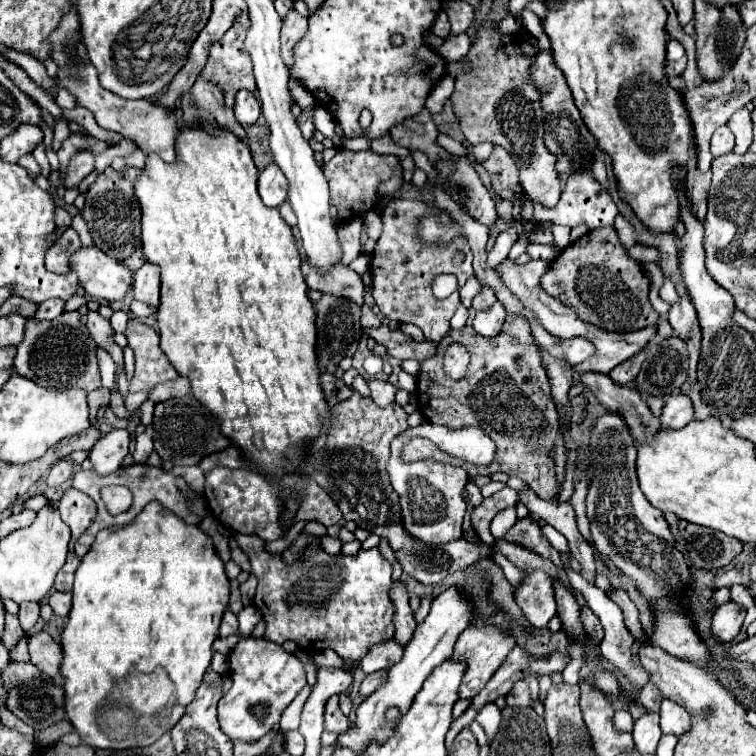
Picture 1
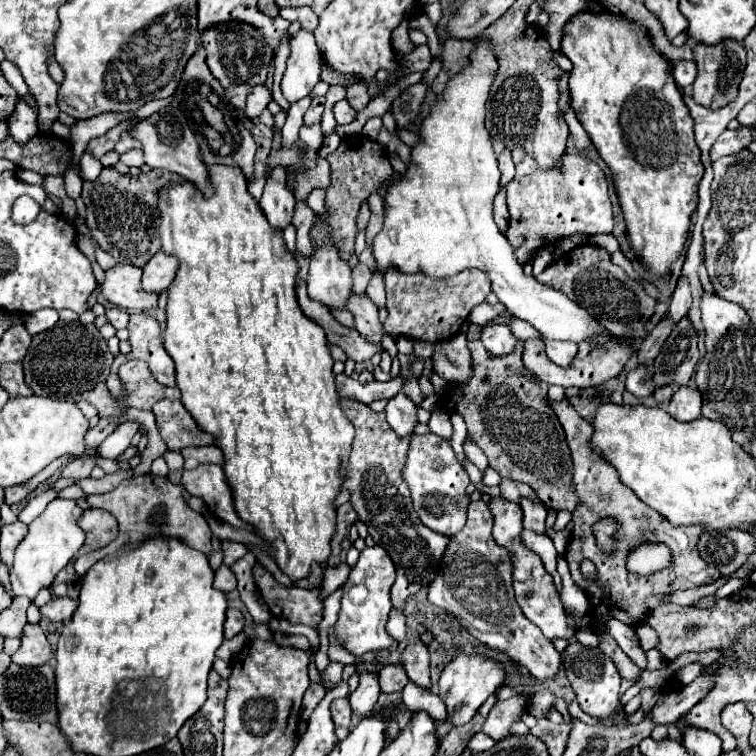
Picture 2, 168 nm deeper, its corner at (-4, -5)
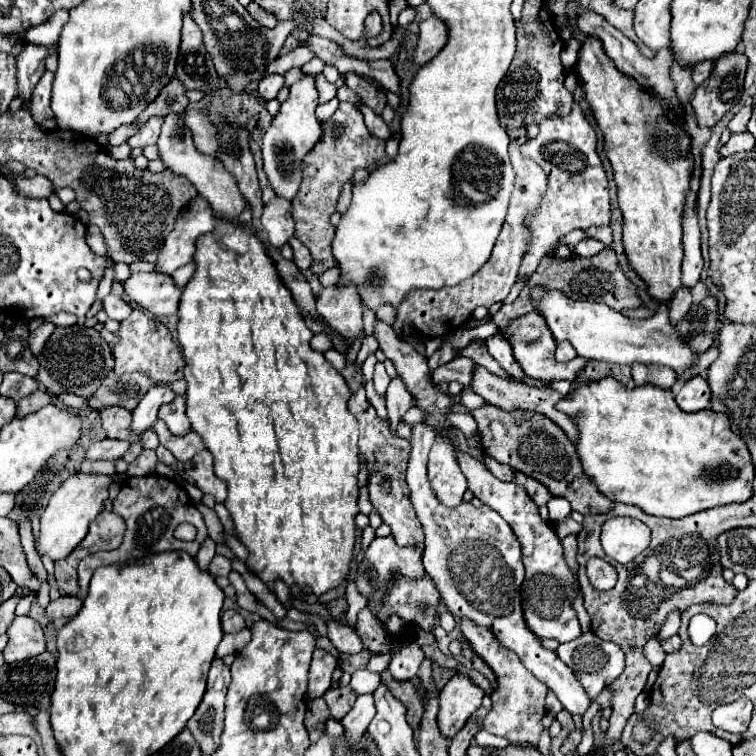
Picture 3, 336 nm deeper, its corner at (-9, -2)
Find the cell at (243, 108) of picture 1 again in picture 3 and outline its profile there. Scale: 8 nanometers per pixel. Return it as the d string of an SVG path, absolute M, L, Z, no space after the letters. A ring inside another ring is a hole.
M272 74L272 76L268 76L260 82L258 92L262 94L262 98L272 100L272 98L276 98L276 94L280 92L282 86L284 86L284 76L282 74Z

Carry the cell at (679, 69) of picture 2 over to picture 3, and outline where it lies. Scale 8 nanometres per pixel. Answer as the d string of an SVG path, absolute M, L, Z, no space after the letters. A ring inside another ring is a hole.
M700 62L698 66L694 66L692 68L692 80L696 82L696 84L702 84L708 76L710 76L710 72L712 72L712 68L714 68L714 62Z

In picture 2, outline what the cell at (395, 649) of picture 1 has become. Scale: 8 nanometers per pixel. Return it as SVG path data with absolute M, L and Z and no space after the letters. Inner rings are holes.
M361 671L359 673L359 687L349 695L349 701L351 701L351 707L353 711L357 711L359 715L369 715L377 703L377 697L379 697L379 677L377 677L377 671Z

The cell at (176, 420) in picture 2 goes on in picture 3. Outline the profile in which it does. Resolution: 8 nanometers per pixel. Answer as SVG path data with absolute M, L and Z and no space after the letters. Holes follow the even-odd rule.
M178 396L174 402L160 406L158 418L166 422L168 430L176 436L182 436L190 430L190 420L186 416L186 398Z

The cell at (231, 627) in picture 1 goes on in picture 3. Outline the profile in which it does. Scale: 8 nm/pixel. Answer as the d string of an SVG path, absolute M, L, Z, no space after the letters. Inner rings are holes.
M236 610L222 612L222 630L224 632L240 632L244 628L244 618Z

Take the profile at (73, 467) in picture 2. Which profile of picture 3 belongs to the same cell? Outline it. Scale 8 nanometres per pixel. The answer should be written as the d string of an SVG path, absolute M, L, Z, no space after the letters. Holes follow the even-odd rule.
M100 440L90 446L86 452L88 460L118 460L130 448L126 440Z

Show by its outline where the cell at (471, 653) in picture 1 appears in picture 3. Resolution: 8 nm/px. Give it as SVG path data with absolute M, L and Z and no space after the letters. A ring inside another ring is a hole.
M456 674L448 680L448 684L440 690L438 696L438 728L446 740L450 740L458 730L462 730L472 712L478 710L482 696L484 690L462 674Z

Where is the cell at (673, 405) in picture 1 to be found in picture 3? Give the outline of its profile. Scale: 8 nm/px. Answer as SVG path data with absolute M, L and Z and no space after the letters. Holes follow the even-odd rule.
M702 376L690 378L680 392L676 394L676 402L684 412L698 412L704 408L710 408L710 386Z

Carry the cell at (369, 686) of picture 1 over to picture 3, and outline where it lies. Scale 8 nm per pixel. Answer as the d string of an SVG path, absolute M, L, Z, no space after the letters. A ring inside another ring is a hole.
M410 642L392 654L388 670L396 680L412 680L418 674L418 666L424 658L422 648L416 642Z

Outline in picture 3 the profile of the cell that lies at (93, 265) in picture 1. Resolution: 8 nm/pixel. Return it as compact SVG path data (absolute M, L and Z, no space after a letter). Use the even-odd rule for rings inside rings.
M136 272L130 276L130 280L124 282L124 288L136 304L156 316L172 316L178 312L182 290L168 274Z

